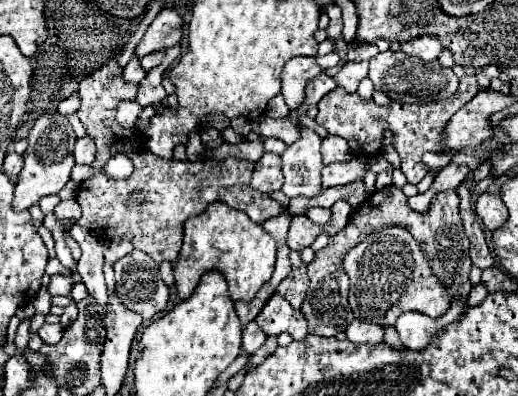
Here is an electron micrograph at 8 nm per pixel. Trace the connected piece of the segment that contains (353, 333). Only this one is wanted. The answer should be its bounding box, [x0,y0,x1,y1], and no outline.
[347,321,385,345]

